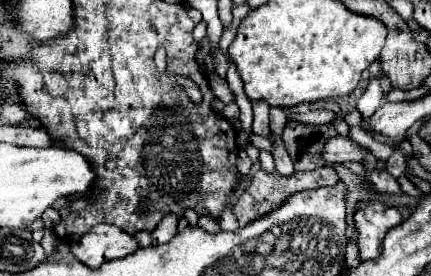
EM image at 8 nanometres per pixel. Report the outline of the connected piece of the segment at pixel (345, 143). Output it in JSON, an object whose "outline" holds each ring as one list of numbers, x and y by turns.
{"outline":[[336,135,324,143,324,147,320,149,320,157,326,163,334,165,334,163,344,163,344,161,362,161,362,151,364,147,360,147,358,143]]}

